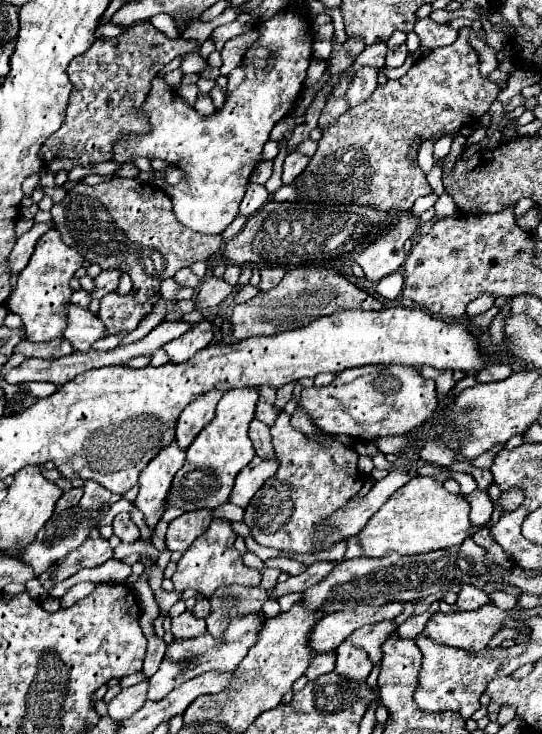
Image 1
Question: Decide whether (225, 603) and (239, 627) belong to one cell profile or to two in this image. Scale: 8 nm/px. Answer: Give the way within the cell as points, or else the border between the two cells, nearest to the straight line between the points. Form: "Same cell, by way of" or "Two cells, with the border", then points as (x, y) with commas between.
Two cells, with the border (206, 631), (209, 631), (214, 637), (220, 638), (233, 618), (250, 614), (255, 610), (262, 610)

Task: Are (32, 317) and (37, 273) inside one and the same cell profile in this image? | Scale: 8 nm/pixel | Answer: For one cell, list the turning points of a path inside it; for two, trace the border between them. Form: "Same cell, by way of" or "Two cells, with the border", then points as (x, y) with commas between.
Same cell, by way of (31, 295)

